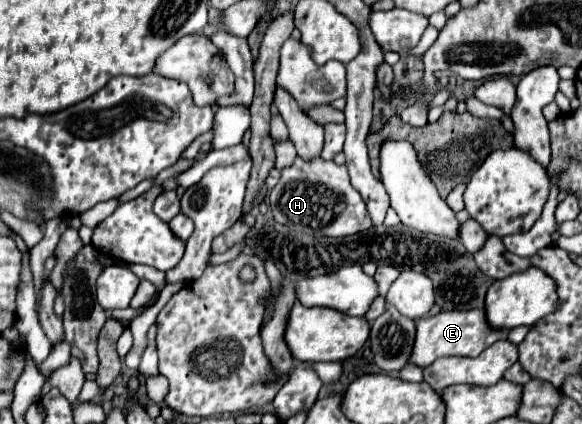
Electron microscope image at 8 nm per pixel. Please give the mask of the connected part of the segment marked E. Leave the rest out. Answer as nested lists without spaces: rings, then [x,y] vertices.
[[[470,309],[470,311],[442,311],[434,317],[424,317],[416,323],[416,339],[412,347],[412,365],[428,367],[440,357],[460,355],[460,357],[478,357],[488,345],[496,343],[498,339],[504,339],[506,333],[498,329],[490,329],[484,311],[482,309]]]

